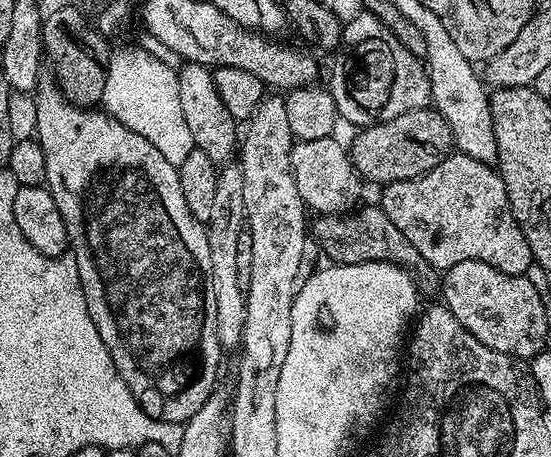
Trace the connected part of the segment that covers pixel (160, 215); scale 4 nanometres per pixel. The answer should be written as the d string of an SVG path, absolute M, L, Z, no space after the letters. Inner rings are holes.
M41 81L35 92L36 126L35 140L42 147L46 161L46 179L44 186L49 188L51 197L55 197L55 205L59 205L59 213L63 217L63 225L69 238L68 250L79 269L79 281L87 301L87 309L91 313L91 321L95 321L95 329L99 329L99 337L103 337L103 345L111 353L111 361L115 361L115 369L119 369L119 377L131 389L135 401L153 419L180 423L182 425L195 413L199 413L202 405L214 394L217 383L217 370L221 367L223 352L217 336L215 323L215 292L211 290L211 249L207 245L206 224L200 223L187 209L187 201L183 201L183 188L179 185L177 164L167 161L147 137L139 137L139 133L131 133L127 125L101 109L76 107L65 98L57 88L56 82Z

